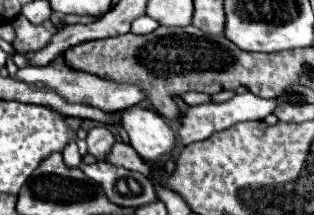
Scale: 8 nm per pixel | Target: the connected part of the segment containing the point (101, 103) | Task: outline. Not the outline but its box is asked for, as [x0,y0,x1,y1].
[16,62,144,112]

